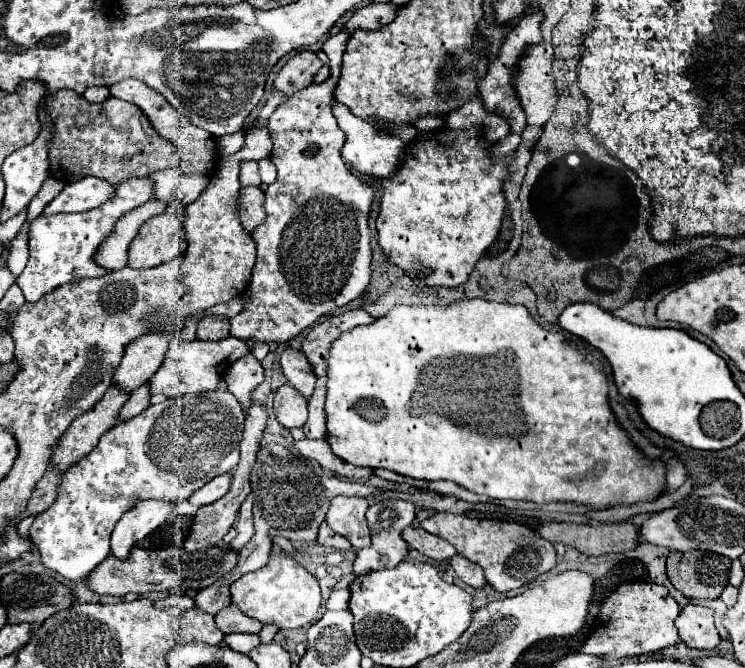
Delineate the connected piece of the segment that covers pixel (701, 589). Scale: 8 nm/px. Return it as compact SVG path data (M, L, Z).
M709 551L671 553L667 577L689 599L717 599L729 583L729 565L729 559Z

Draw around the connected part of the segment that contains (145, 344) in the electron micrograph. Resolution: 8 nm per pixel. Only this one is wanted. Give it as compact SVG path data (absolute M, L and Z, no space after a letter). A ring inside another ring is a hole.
M153 331L133 339L125 347L125 355L113 375L113 383L127 391L133 391L145 383L157 371L157 367L161 367L169 349L169 341L171 335L167 331Z

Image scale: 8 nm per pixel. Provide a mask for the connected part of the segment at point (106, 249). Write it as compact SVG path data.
M149 201L141 207L137 207L135 211L123 215L119 221L117 221L117 227L113 229L113 233L103 241L103 245L99 247L97 255L95 255L95 261L105 267L107 271L117 271L117 269L123 269L127 267L127 261L129 261L129 245L133 241L133 237L137 235L139 227L163 213L167 209L165 203L161 201Z

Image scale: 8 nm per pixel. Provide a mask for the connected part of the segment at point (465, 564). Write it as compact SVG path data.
M455 555L455 557L451 559L451 567L455 569L457 577L459 577L463 583L467 583L467 585L471 585L471 587L475 587L475 589L485 585L483 571L481 571L481 567L479 567L477 563L471 563L471 561L467 561L465 557Z

